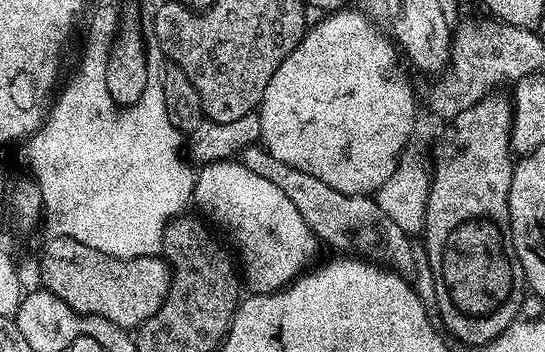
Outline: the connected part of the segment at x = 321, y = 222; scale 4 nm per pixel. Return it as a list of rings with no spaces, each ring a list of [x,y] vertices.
[[[261,146],[243,148],[240,162],[258,174],[260,178],[268,178],[268,182],[278,186],[288,196],[288,202],[296,206],[300,218],[308,222],[308,226],[319,241],[339,248],[342,254],[357,254],[371,262],[389,266],[399,274],[410,274],[414,268],[414,256],[410,253],[411,237],[384,210],[380,210],[377,199],[373,195],[353,196],[340,194],[340,190],[332,190],[320,178],[312,178],[312,174],[304,174],[304,170],[296,170],[292,166],[284,166],[280,158],[272,158]]]

